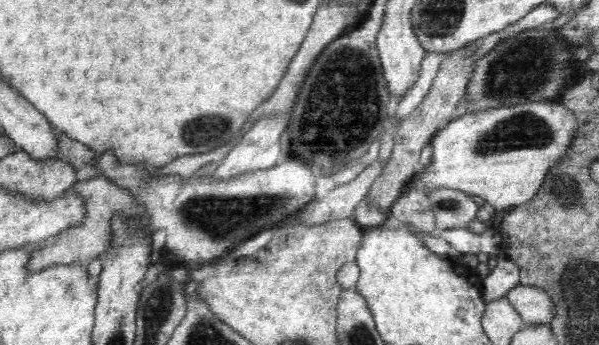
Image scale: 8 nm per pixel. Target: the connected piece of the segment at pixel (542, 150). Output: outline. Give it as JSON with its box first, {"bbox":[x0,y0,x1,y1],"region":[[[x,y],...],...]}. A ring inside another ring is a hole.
{"bbox":[406,100,576,211],"region":[[[549,100],[525,101],[512,104],[511,107],[495,107],[459,114],[432,137],[429,144],[433,151],[429,165],[413,174],[406,187],[418,189],[425,194],[432,188],[447,187],[472,196],[478,195],[497,211],[511,209],[535,198],[547,171],[567,155],[576,125],[576,118],[571,110],[562,103]]]}

